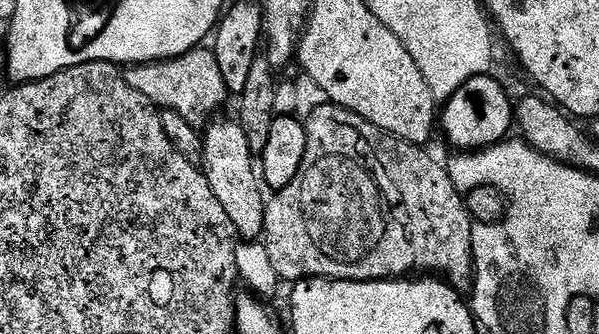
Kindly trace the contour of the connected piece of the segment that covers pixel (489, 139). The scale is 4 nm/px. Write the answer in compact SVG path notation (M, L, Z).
M492 74L478 75L470 78L444 102L439 125L455 147L454 150L483 150L502 142L512 132L515 125L514 108L514 100L511 101L506 89Z

